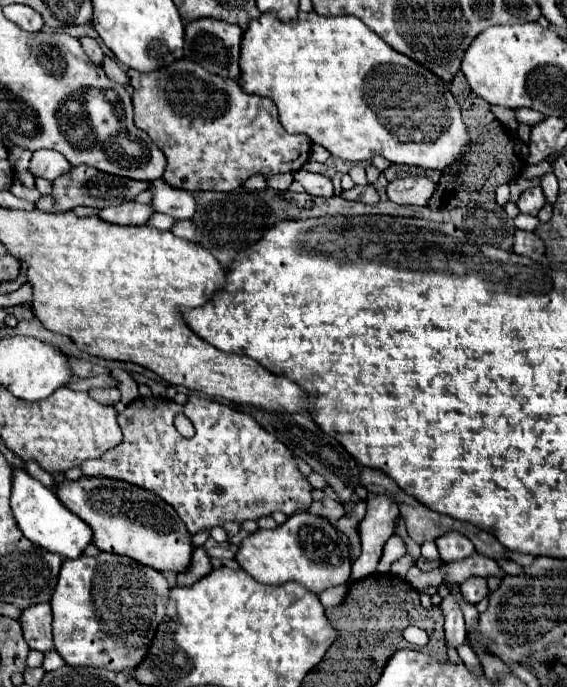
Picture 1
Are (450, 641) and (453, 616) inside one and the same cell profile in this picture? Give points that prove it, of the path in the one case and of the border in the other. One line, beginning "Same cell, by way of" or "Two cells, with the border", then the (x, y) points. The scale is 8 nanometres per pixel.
Same cell, by way of (451, 622)

